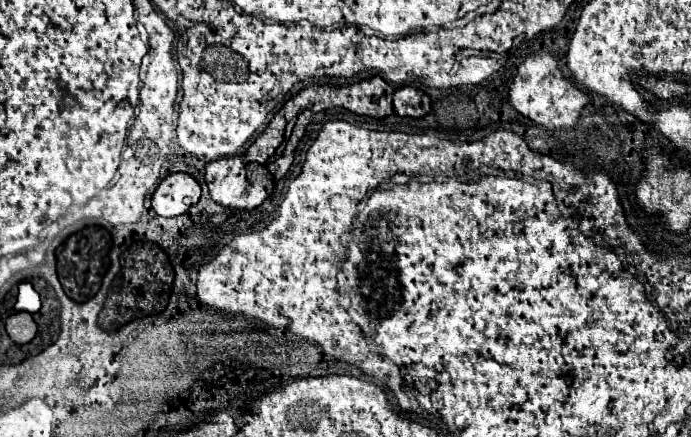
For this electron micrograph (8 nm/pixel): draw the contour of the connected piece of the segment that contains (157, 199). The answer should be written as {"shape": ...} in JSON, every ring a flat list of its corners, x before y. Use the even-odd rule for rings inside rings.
{"shape":[[186,172,166,176,152,196,158,216,180,216,200,200,200,184]]}

